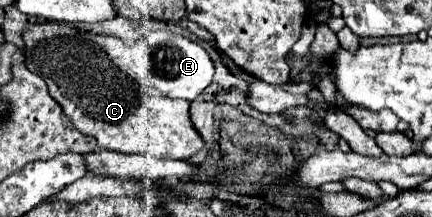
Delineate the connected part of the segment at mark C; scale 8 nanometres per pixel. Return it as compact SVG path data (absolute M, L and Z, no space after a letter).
M54 23L32 25L22 33L22 39L26 43L28 69L44 79L52 99L62 107L76 129L92 135L102 149L162 159L190 159L204 147L202 135L192 125L188 101L170 99L158 93L150 81L136 81L118 67L116 59L126 55L118 53L126 47L120 39Z

